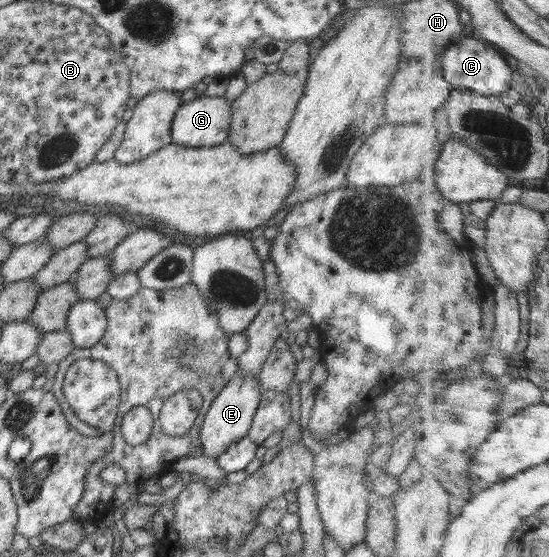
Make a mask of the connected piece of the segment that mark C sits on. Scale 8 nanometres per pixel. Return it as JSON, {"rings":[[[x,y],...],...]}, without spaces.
{"rings":[[[466,36],[461,42],[447,49],[442,56],[446,79],[454,84],[455,88],[465,88],[483,95],[501,95],[509,91],[515,71],[501,52],[491,45],[484,39]]]}

